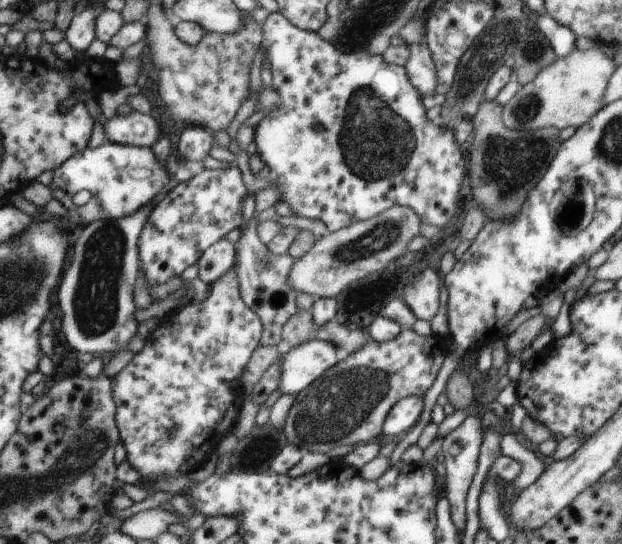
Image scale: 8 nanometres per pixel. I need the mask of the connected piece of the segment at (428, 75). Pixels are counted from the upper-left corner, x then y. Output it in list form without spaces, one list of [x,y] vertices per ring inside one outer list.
[[[424,36],[419,44],[410,44],[409,58],[404,66],[410,82],[423,96],[435,95],[437,77],[430,50],[425,44]]]

